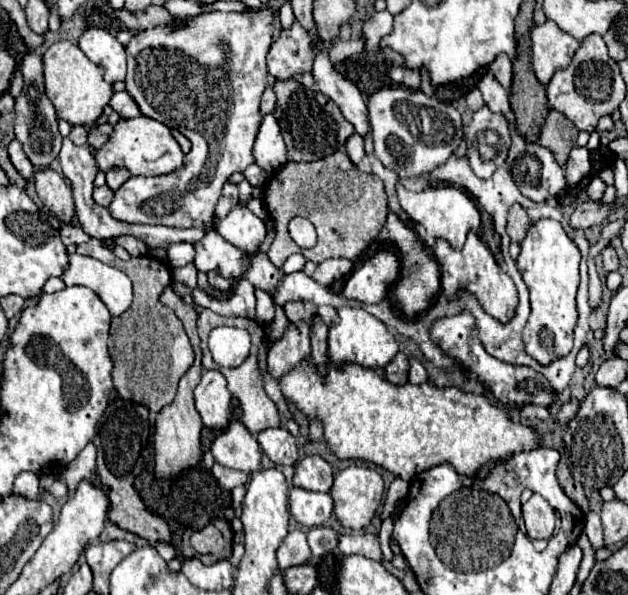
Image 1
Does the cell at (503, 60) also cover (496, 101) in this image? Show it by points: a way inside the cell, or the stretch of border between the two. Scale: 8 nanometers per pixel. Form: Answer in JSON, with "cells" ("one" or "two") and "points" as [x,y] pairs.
{"cells":"two","points":[[489,72],[495,76],[495,79],[497,79],[497,81],[499,81],[499,83],[501,83],[501,85],[506,90],[509,91]]}

